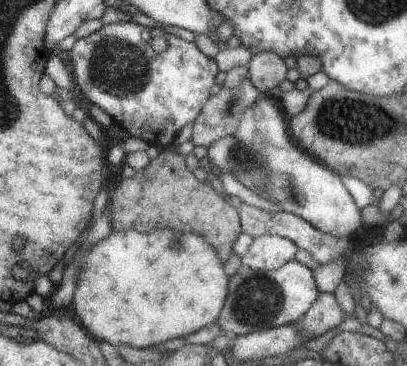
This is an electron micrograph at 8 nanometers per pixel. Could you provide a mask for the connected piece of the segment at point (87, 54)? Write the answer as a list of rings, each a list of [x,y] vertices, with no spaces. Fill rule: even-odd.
[[[129,21],[103,24],[97,31],[75,40],[67,53],[75,90],[86,97],[89,104],[97,105],[107,113],[113,124],[158,149],[171,145],[179,129],[195,119],[210,96],[209,90],[218,71],[215,60],[199,52],[193,42],[179,39],[163,29],[143,27]],[[156,36],[164,36],[167,41],[160,53],[149,46],[151,38]]]

